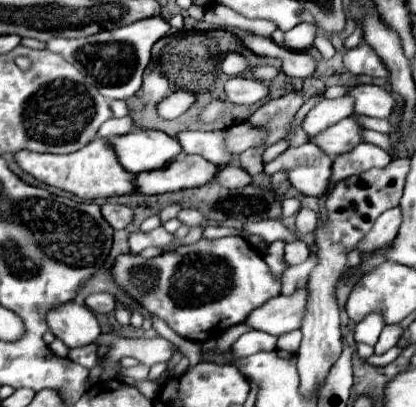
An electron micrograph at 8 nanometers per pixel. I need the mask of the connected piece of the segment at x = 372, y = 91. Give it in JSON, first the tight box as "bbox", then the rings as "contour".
{"bbox":[350,86,396,118],"contour":[[[356,86],[350,92],[356,98],[354,112],[362,116],[372,116],[372,118],[388,118],[394,108],[396,100],[392,98],[390,92],[386,92],[380,86]]]}

